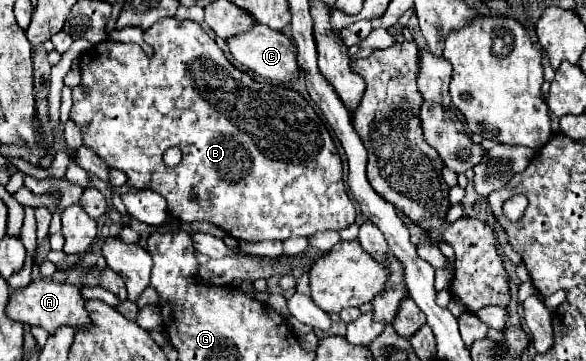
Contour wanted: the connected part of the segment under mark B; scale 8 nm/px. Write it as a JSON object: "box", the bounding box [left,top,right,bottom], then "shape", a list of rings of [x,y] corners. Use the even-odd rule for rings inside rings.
{"box":[71,17,357,241],"shape":[[[165,17],[165,21],[159,21],[157,25],[145,31],[145,43],[153,47],[153,55],[147,55],[137,43],[117,43],[117,41],[105,39],[93,45],[89,51],[81,55],[81,83],[73,87],[71,119],[81,127],[83,143],[91,147],[111,169],[121,169],[127,175],[129,185],[133,185],[135,189],[151,189],[163,195],[167,201],[167,213],[171,219],[209,221],[239,241],[267,241],[267,239],[285,241],[289,237],[311,237],[317,231],[329,231],[329,229],[341,231],[349,227],[351,223],[355,223],[357,213],[343,185],[343,167],[341,167],[341,157],[337,153],[337,147],[325,123],[319,119],[315,109],[297,91],[287,89],[285,85],[273,85],[273,83],[267,83],[267,89],[263,89],[261,83],[251,79],[247,73],[239,71],[237,67],[233,67],[225,59],[217,43],[195,21],[175,21],[173,17]],[[169,147],[179,147],[183,153],[183,161],[177,167],[167,167],[163,163],[163,153]]]}

